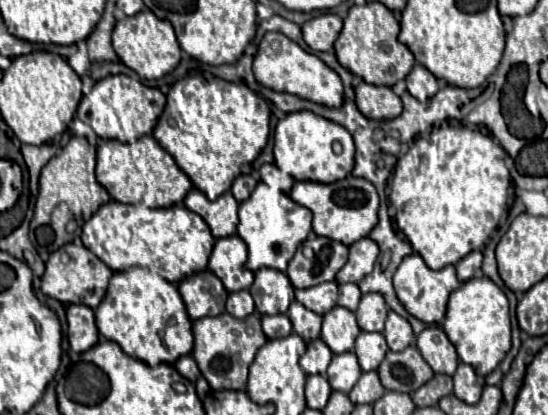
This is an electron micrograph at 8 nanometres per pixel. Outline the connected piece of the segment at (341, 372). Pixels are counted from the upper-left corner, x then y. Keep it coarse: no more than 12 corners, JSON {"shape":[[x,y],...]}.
{"shape":[[354,351],[334,355],[326,371],[332,389],[348,393],[362,369]]}

